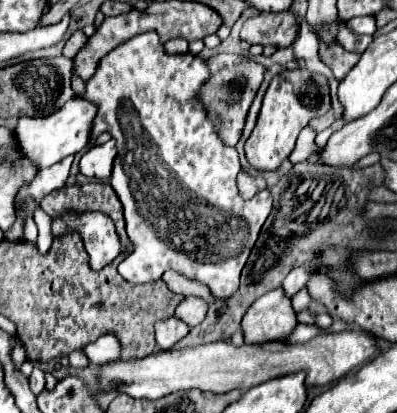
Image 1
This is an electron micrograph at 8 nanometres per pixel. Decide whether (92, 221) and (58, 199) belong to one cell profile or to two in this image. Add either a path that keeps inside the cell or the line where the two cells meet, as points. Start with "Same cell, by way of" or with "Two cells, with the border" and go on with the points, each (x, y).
Two cells, with the border (53, 219), (72, 213), (83, 215), (87, 212), (104, 212), (115, 223), (116, 231), (120, 238)

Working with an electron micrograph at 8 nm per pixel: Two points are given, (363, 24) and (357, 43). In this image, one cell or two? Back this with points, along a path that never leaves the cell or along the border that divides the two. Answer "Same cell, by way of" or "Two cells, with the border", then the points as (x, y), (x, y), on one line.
Two cells, with the border (346, 20), (346, 27), (348, 29), (351, 29), (351, 32), (364, 35), (374, 35)

